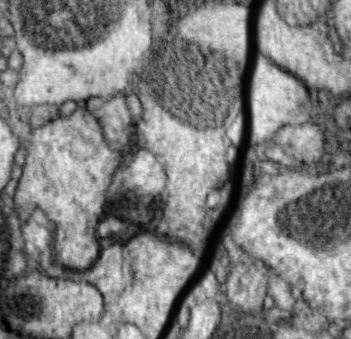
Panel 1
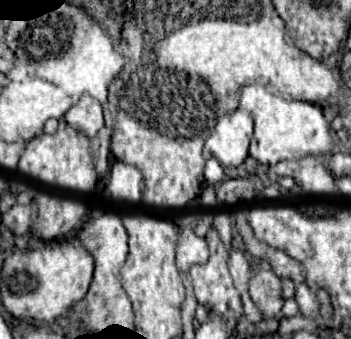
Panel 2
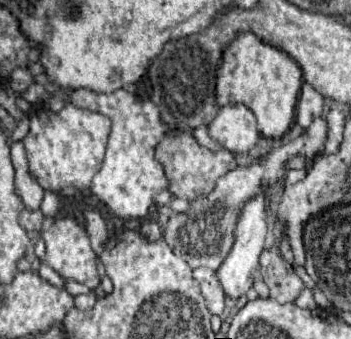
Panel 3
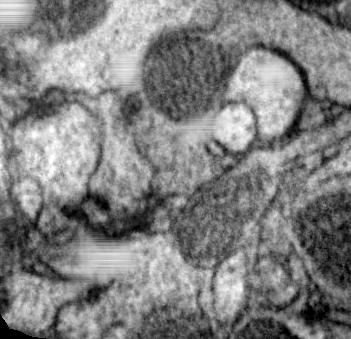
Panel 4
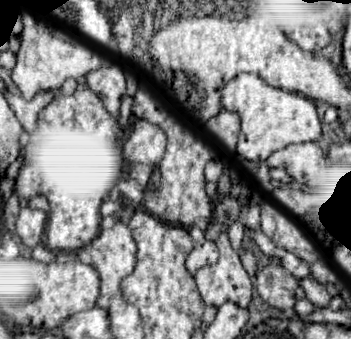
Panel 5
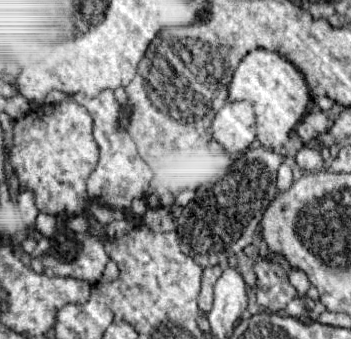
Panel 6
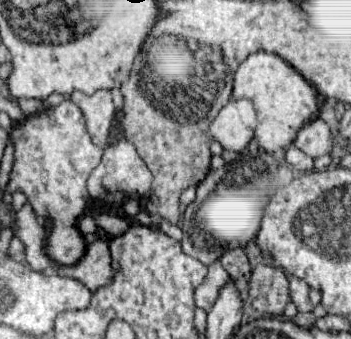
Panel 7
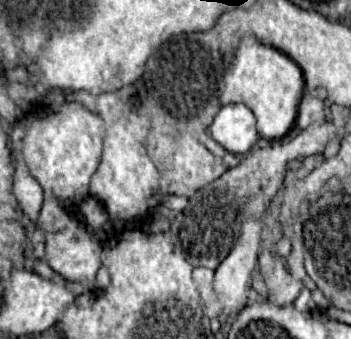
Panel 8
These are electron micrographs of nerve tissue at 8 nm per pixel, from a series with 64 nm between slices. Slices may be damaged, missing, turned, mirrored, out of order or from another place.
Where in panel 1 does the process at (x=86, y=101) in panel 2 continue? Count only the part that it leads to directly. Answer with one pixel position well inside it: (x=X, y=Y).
(x=115, y=116)

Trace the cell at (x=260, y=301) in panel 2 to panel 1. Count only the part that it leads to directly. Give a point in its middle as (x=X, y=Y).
(x=246, y=286)

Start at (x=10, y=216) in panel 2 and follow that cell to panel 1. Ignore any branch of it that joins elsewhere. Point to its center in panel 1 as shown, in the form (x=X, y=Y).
(x=38, y=239)

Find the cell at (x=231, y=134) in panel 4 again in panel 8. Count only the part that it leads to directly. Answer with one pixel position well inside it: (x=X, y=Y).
(x=235, y=128)

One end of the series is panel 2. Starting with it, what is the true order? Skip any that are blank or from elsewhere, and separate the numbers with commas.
2, 5, 1, 7, 6, 4, 8, 3

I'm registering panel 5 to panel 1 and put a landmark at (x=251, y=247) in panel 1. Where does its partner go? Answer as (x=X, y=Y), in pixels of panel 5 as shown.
(x=281, y=240)

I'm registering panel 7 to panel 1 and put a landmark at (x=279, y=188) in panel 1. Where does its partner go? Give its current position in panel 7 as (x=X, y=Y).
(x=292, y=193)

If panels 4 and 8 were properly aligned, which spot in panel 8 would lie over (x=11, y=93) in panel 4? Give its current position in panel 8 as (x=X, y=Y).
(x=11, y=93)

